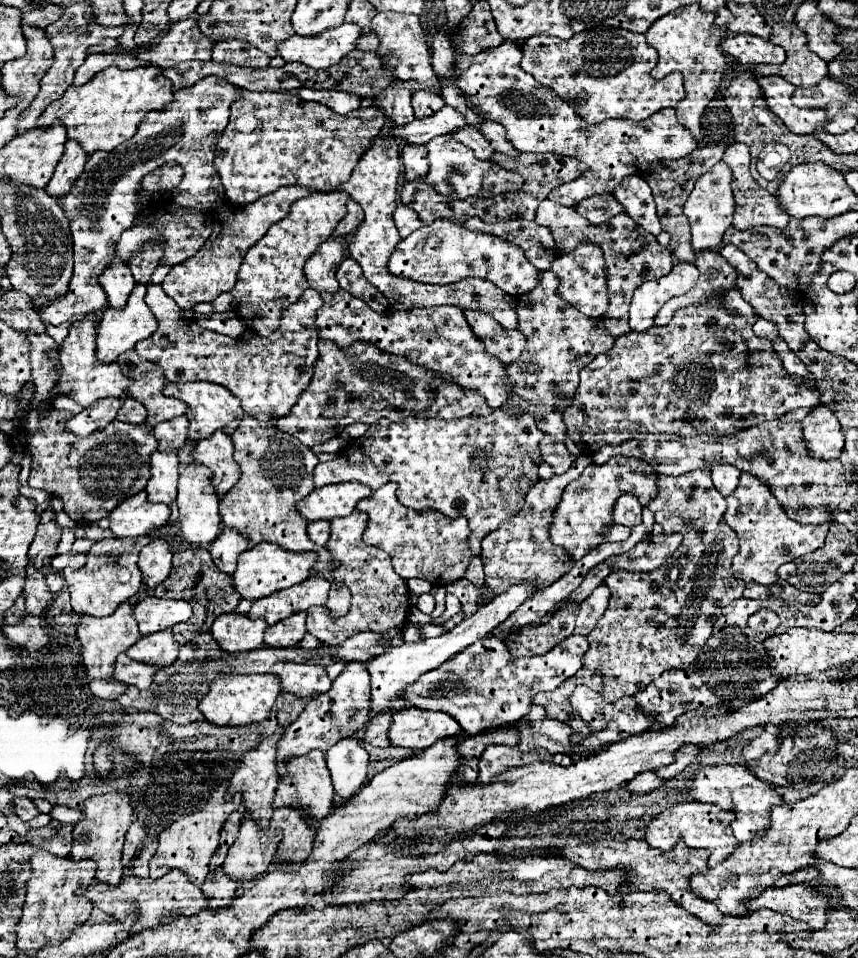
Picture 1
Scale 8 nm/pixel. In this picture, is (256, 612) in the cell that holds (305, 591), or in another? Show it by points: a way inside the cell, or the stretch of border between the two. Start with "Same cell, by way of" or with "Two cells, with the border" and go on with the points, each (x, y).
Same cell, by way of (260, 607)

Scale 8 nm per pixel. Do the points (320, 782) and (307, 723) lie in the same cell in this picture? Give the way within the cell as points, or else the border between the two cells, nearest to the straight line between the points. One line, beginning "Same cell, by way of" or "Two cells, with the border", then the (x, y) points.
Two cells, with the border (279, 779), (282, 779), (283, 775), (287, 774), (286, 762), (290, 758), (305, 756), (312, 750), (321, 750), (325, 753)

